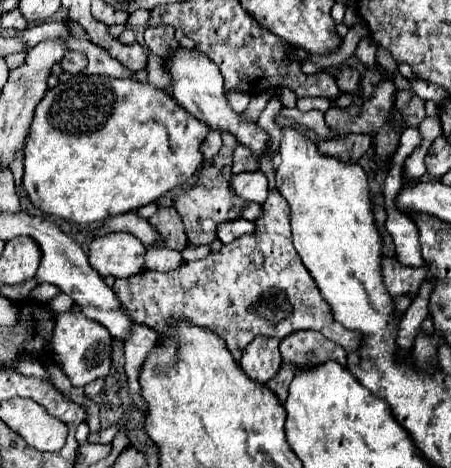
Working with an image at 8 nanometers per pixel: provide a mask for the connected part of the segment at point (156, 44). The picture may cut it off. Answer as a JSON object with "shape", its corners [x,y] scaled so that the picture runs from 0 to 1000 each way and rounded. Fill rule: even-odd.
{"shape":[[[353,56],[353,60],[326,60],[322,64],[322,94],[335,111],[353,115],[353,120],[375,120],[379,107],[397,103],[397,90],[384,77],[384,60],[379,56]]]}

